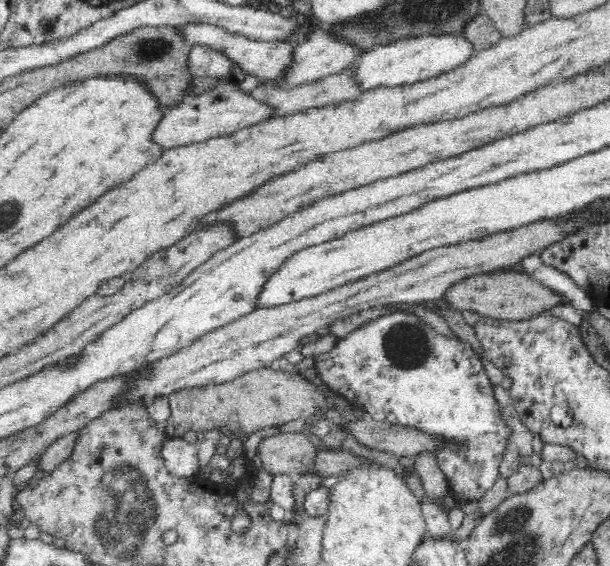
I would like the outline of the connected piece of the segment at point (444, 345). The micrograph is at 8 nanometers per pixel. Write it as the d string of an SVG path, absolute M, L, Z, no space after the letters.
M394 311L391 314L361 325L354 331L346 334L345 337L339 338L339 342L335 343L335 348L332 348L330 351L321 352L316 357L316 372L316 375L321 378L321 382L327 384L330 390L349 400L351 405L363 408L368 412L370 418L375 418L375 420L384 423L402 424L409 429L415 430L415 432L423 433L425 437L429 437L439 447L437 452L435 452L435 457L441 471L447 477L449 488L456 492L456 496L458 496L460 501L478 501L495 484L503 456L516 431L513 426L507 424L507 420L503 416L503 410L501 410L501 406L499 406L499 402L495 398L495 390L493 390L492 384L485 374L483 365L475 351L473 351L471 344L462 341L458 336L451 338L451 336L443 336L435 332L431 326L427 326L413 314Z

